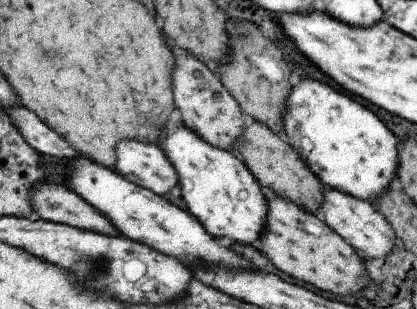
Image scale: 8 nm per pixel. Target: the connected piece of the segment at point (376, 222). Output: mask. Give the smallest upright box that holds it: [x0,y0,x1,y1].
[319,188,399,260]

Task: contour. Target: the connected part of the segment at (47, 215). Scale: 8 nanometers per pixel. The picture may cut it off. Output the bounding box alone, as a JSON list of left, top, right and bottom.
[30,181,118,235]

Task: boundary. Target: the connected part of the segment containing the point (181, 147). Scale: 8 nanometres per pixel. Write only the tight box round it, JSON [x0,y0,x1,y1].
[160,122,269,246]

